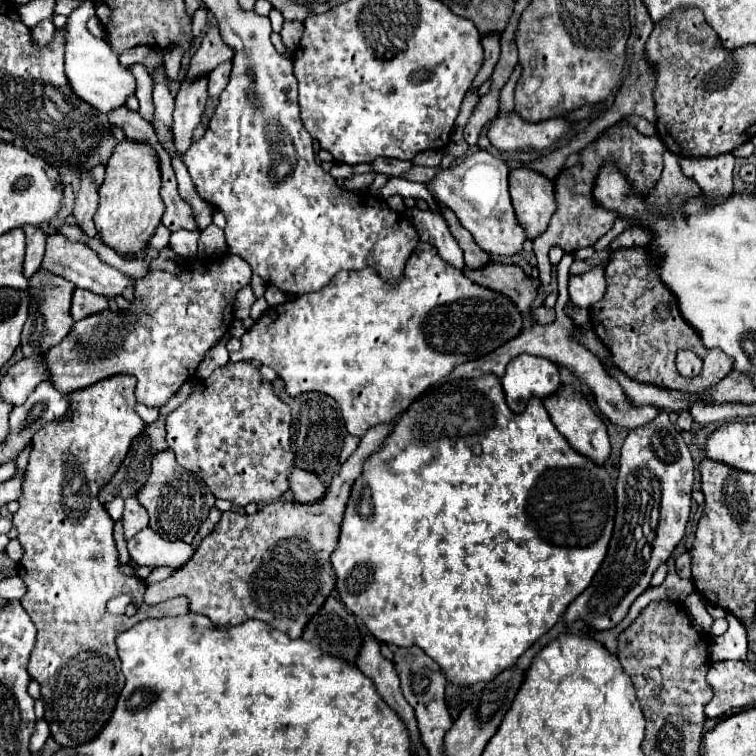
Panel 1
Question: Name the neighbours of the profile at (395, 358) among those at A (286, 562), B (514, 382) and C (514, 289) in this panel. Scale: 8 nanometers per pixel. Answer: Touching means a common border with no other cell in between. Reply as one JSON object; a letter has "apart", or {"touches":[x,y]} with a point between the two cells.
{"A":{"touches":[375,426]},"B":"apart","C":{"touches":[492,289]}}

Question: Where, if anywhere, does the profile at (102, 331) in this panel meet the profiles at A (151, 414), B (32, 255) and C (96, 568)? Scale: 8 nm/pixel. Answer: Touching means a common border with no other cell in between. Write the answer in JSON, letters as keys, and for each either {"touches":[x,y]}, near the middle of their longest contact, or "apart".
{"A":{"touches":[148,405]},"B":"apart","C":{"touches":[111,376]}}

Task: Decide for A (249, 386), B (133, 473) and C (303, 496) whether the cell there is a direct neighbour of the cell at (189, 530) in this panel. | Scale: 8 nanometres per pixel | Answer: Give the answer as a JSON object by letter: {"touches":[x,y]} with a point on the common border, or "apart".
{"A":{"touches":[192,472]},"B":{"touches":[151,470]},"C":"apart"}

